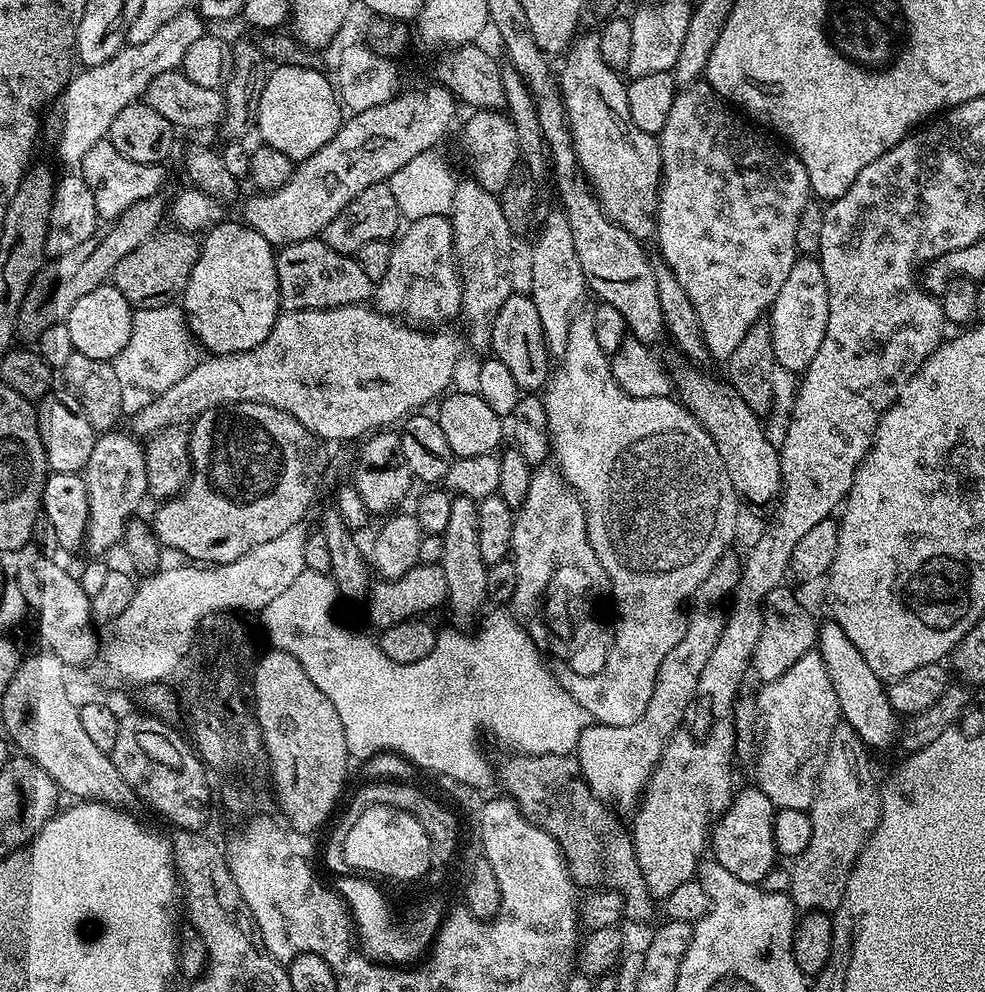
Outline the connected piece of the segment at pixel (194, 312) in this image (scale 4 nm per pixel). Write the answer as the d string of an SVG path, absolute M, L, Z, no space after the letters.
M226 220L217 222L207 229L205 236L208 237L203 237L198 262L194 262L194 270L182 293L182 307L193 337L203 347L205 344L209 348L209 353L217 356L249 352L254 350L254 346L266 342L270 330L276 325L276 317L282 312L274 245L247 224L235 224L232 220Z

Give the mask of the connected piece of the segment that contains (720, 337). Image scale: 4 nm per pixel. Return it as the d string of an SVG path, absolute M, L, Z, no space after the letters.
M701 78L693 84L685 84L674 98L674 106L670 106L670 118L666 118L666 126L658 134L660 142L660 157L662 158L662 179L660 181L660 207L656 209L656 235L660 240L660 252L663 263L674 270L678 282L682 282L682 290L686 290L690 302L694 302L694 310L698 310L698 322L702 324L702 334L706 338L709 357L713 361L725 362L738 347L738 342L745 337L746 332L771 309L774 298L778 298L778 290L782 290L782 282L798 258L796 251L796 231L798 218L805 205L810 202L810 189L806 166L795 152L789 150L783 143L775 144L768 136L763 136L756 128L747 124L749 121L723 96L719 96L708 83Z

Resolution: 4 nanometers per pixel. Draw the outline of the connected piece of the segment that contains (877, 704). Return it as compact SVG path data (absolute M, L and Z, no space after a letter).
M834 622L827 623L821 623L818 628L818 651L826 666L826 674L830 674L830 686L834 686L834 694L838 694L843 723L854 726L858 738L862 738L869 749L888 748L898 740L898 713L890 706L885 681L870 670L866 658L858 654L858 646L846 638L846 630Z

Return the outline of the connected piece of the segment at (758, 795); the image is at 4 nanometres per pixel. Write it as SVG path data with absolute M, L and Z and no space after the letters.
M749 786L735 793L731 806L725 810L710 834L710 852L714 859L734 877L746 883L759 885L772 872L778 861L775 846L775 818L777 807L762 794L762 790Z

